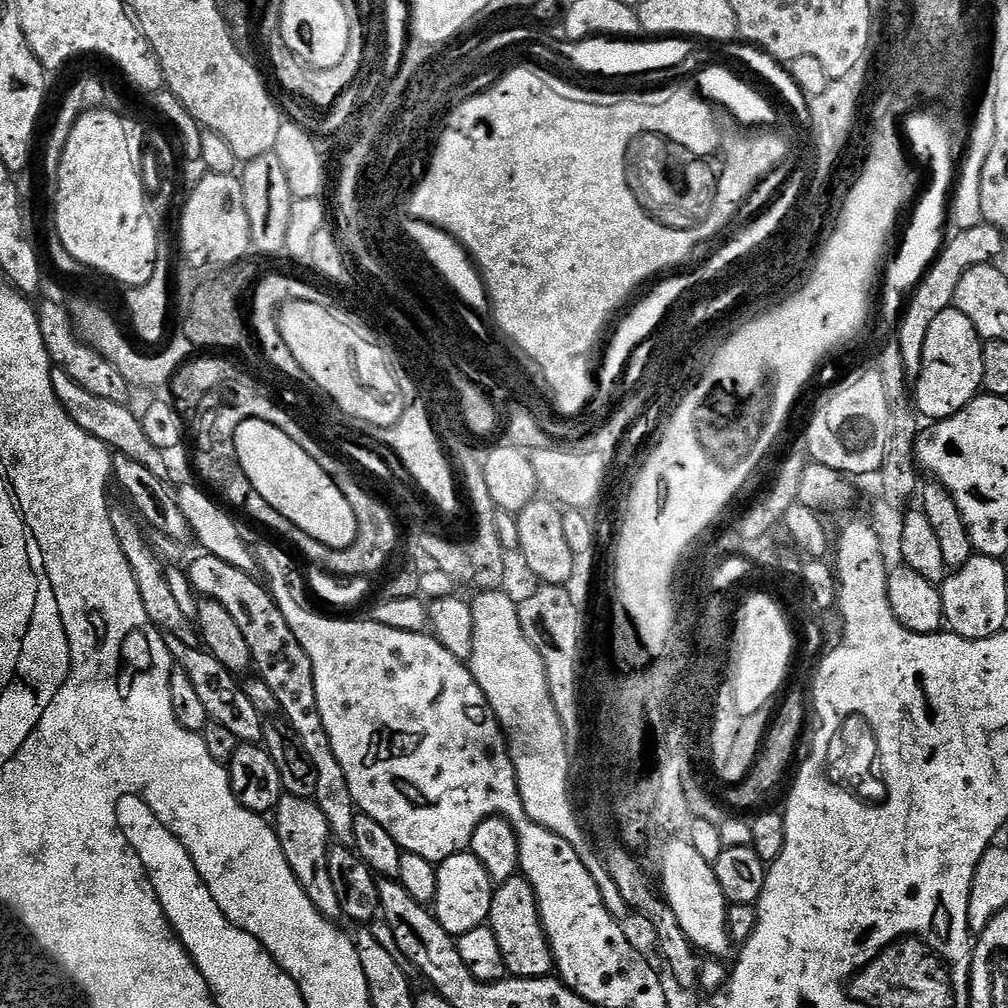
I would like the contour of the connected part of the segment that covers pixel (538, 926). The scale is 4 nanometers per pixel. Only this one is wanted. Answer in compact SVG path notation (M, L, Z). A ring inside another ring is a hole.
M523 875L512 876L493 891L492 909L487 923L494 930L498 944L502 946L504 961L513 977L534 980L547 977L553 971L552 948L548 945L548 936L540 921L540 905L536 903L536 892Z

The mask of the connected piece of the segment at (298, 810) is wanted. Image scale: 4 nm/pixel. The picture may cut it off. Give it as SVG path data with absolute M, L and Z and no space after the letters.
M284 794L274 809L275 816L274 827L280 838L280 845L283 846L296 877L300 879L304 893L323 916L339 917L342 912L341 900L332 881L331 870L328 869L330 829L324 809L315 799Z

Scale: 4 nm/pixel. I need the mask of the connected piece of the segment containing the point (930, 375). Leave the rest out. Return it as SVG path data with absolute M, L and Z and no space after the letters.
M954 306L934 318L926 334L926 346L922 350L922 366L914 380L914 403L917 413L925 421L945 420L958 414L971 400L981 395L982 350L984 344L976 328Z

